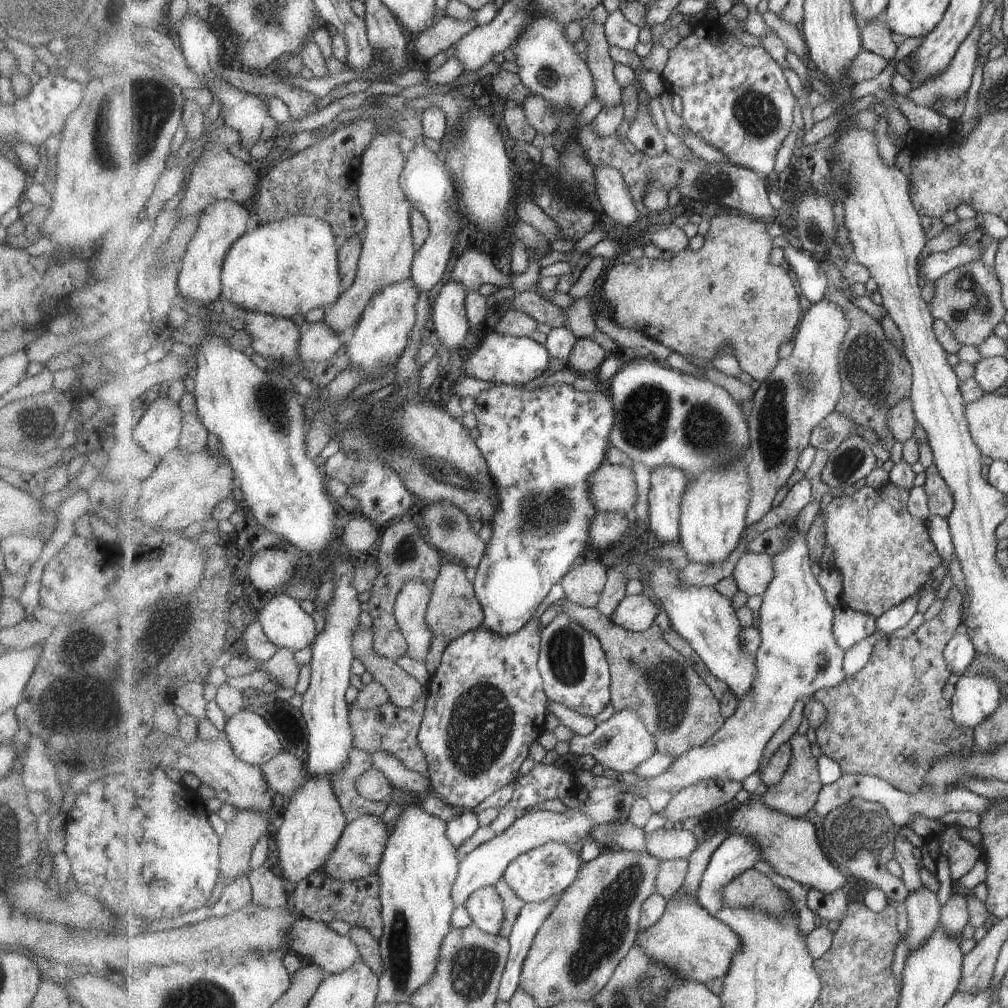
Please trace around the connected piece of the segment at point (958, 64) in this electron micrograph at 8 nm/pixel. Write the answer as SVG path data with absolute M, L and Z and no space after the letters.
M980 22L977 23L973 32L969 33L968 38L957 50L957 54L953 56L949 68L945 68L945 72L941 72L937 78L929 78L915 86L907 94L907 98L919 106L931 106L933 109L937 102L957 102L963 96L967 96L977 70L979 36L983 32L985 30L981 31Z

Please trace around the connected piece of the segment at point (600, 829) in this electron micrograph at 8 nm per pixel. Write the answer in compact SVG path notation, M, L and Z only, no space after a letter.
M613 823L599 825L590 832L591 839L602 843L605 848L619 848L636 852L647 852L647 837L645 832L633 823Z

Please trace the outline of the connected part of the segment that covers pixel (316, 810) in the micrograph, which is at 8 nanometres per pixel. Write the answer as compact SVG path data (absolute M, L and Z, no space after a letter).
M310 774L307 778L309 780L303 784L303 788L295 792L288 807L282 811L283 822L276 833L282 876L297 883L324 866L349 824L344 808L334 791L332 778Z

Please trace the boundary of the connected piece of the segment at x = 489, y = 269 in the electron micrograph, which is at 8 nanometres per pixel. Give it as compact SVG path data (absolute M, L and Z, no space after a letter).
M469 247L463 251L455 263L451 275L469 291L478 289L483 284L508 287L513 284L511 275L507 276L493 264L486 252L475 247Z

